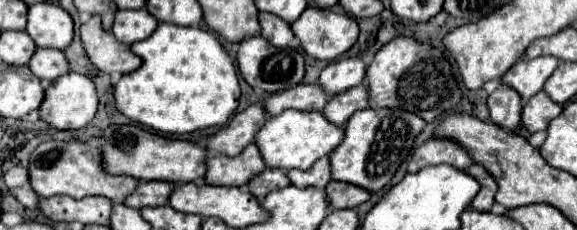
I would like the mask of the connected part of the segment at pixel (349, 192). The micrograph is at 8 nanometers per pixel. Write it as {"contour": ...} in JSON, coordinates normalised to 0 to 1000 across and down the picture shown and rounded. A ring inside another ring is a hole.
{"contour":[[[572,783],[562,835],[572,878],[572,904],[579,904],[579,913],[617,904],[645,852],[645,843],[631,843],[631,826],[617,826],[614,809],[603,809],[603,800],[582,791],[582,783]]]}

